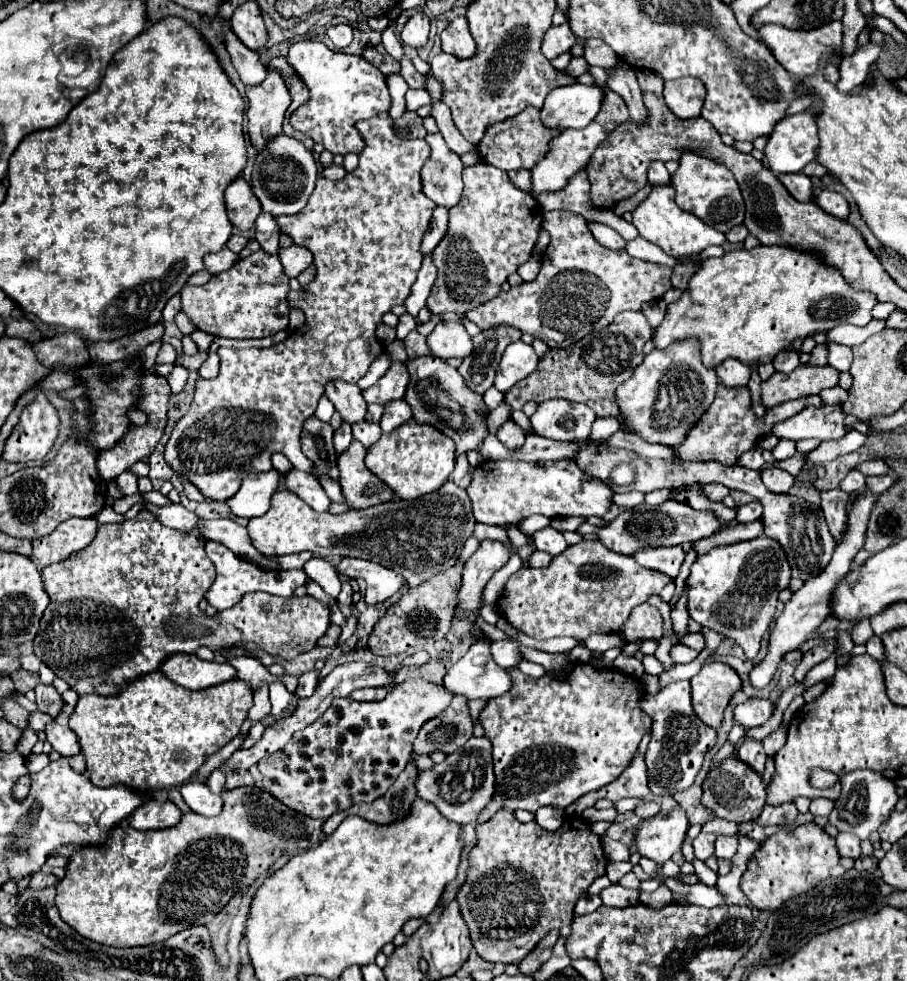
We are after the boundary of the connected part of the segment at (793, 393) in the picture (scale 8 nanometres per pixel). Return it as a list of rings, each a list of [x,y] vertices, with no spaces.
[[[800,365],[788,375],[774,373],[768,381],[762,381],[762,405],[766,409],[772,409],[786,401],[818,395],[822,389],[834,385],[838,385],[838,371],[834,367]]]

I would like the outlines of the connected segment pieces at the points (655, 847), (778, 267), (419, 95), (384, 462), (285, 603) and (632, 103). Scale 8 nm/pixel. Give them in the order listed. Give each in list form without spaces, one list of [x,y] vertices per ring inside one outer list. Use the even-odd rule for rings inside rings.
[[[674,809],[668,817],[656,815],[652,819],[644,819],[636,833],[636,847],[642,857],[662,865],[682,849],[688,827],[688,817],[680,809]]]
[[[758,245],[752,251],[728,251],[720,259],[706,259],[702,267],[692,275],[682,297],[676,303],[668,305],[666,317],[662,325],[654,329],[652,341],[656,349],[664,349],[672,341],[698,339],[702,345],[702,363],[708,369],[716,369],[726,359],[738,359],[744,365],[754,367],[758,363],[772,363],[774,357],[782,349],[788,349],[796,339],[812,337],[842,323],[864,327],[870,321],[870,311],[874,305],[876,297],[872,297],[872,293],[854,291],[836,269],[820,265],[820,261],[812,257],[812,253],[776,245]]]
[[[410,89],[405,95],[406,110],[417,111],[423,105],[430,104],[431,98],[426,90]]]
[[[412,419],[392,433],[382,435],[380,441],[368,449],[366,467],[394,491],[396,499],[412,501],[440,489],[440,485],[448,481],[450,473],[454,471],[454,451],[456,445],[452,445],[452,441],[448,441],[448,437],[444,437],[438,429],[432,429],[430,425],[418,425]]]
[[[248,593],[236,607],[216,613],[216,617],[240,617],[240,609],[244,609],[244,617],[248,617],[248,621],[244,621],[244,641],[236,641],[236,645],[252,643],[258,649],[282,659],[294,659],[296,655],[312,651],[318,639],[328,631],[330,623],[328,605],[316,601],[310,595],[276,597],[268,593]]]
[[[618,61],[618,69],[612,73],[612,77],[606,83],[612,91],[616,91],[630,109],[630,121],[646,123],[648,121],[648,109],[642,101],[642,91],[638,87],[634,69],[626,65],[624,61]]]

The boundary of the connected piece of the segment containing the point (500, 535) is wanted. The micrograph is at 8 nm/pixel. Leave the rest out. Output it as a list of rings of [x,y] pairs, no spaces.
[[[476,523],[474,529],[474,537],[478,541],[504,541],[504,545],[508,545],[508,549],[512,549],[508,533],[502,527],[494,527],[494,525],[484,525],[484,523]]]

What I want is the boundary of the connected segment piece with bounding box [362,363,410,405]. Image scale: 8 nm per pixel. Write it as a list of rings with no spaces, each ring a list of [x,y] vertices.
[[[392,363],[388,373],[376,385],[362,391],[362,395],[368,403],[386,405],[390,401],[404,399],[404,393],[408,389],[408,381],[410,381],[410,377],[408,377],[406,365],[404,363]]]

